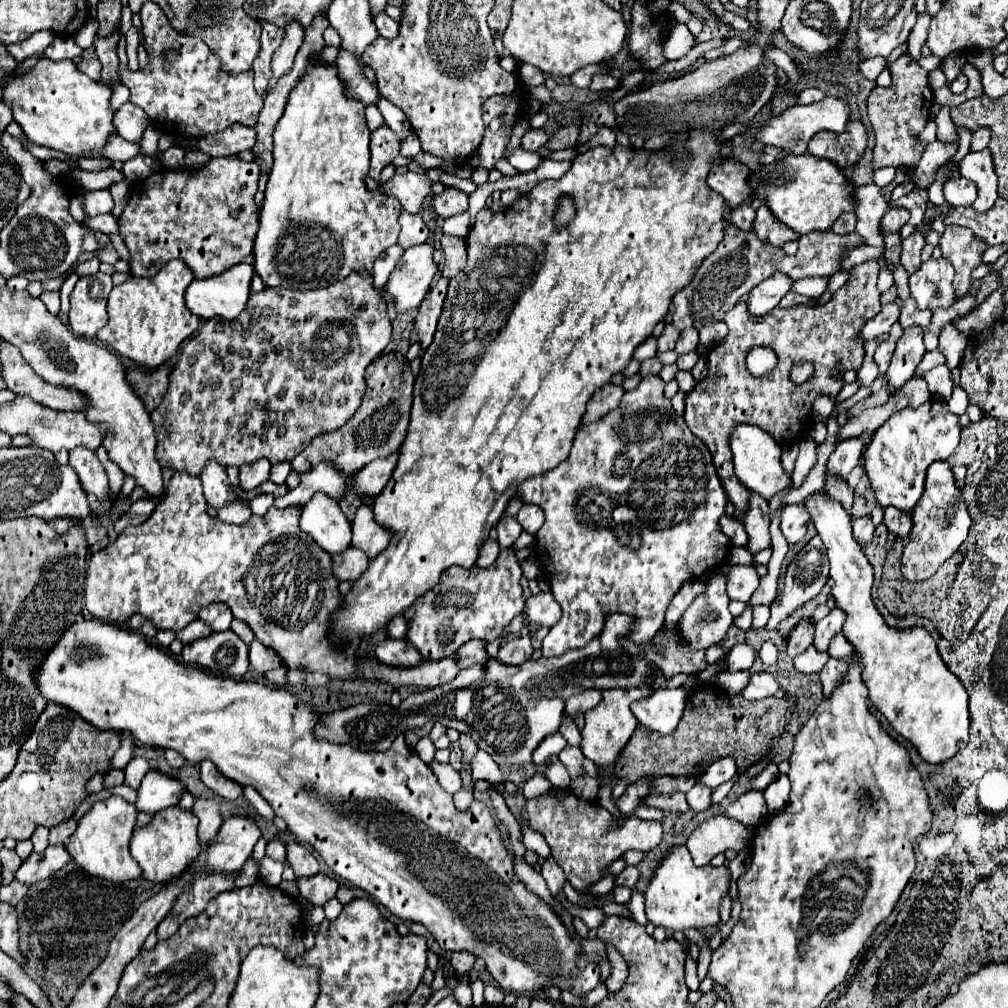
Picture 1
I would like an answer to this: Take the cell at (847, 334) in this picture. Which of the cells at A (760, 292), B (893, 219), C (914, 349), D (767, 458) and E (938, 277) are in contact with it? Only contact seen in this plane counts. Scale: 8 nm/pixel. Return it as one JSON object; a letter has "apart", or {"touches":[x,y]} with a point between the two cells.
{"A":{"touches":[752,314]},"B":"apart","C":"apart","D":{"touches":[731,449]},"E":"apart"}

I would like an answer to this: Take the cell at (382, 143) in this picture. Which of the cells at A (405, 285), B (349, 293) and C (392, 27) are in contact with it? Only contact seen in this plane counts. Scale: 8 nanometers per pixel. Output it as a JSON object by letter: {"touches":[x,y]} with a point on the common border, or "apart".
{"A":"apart","B":"apart","C":"apart"}

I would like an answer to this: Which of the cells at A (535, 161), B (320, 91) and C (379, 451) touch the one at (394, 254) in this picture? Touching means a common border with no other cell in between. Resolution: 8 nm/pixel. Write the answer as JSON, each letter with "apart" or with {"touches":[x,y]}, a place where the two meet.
{"A":"apart","B":{"touches":[379,255]},"C":"apart"}

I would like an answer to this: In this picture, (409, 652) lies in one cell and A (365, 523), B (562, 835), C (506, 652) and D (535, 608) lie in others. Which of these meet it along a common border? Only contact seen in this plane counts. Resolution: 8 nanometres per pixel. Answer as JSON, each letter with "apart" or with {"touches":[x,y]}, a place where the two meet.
{"A":"apart","B":"apart","C":"apart","D":"apart"}

